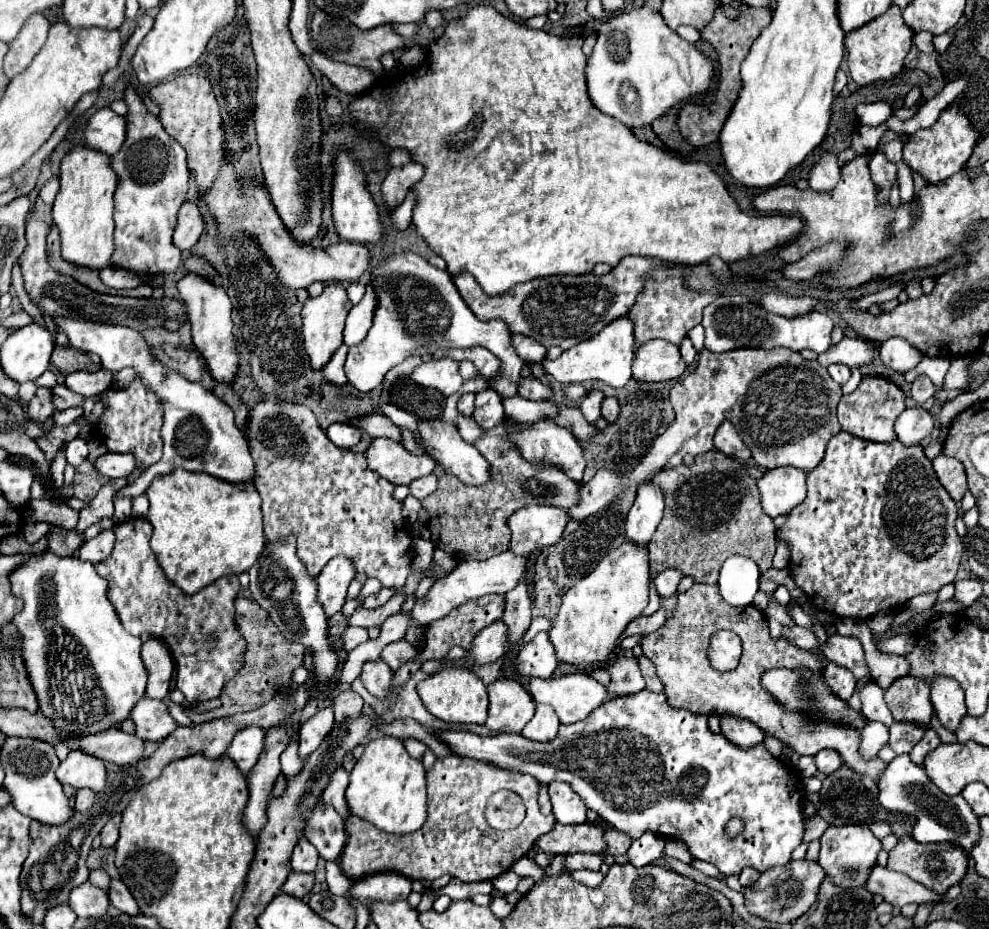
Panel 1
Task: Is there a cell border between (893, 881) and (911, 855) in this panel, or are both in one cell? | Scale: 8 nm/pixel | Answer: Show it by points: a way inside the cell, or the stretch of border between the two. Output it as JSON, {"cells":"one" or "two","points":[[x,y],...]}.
{"cells":"two","points":[[886,867],[889,870],[907,874],[915,882],[925,885],[925,888],[944,895]]}

